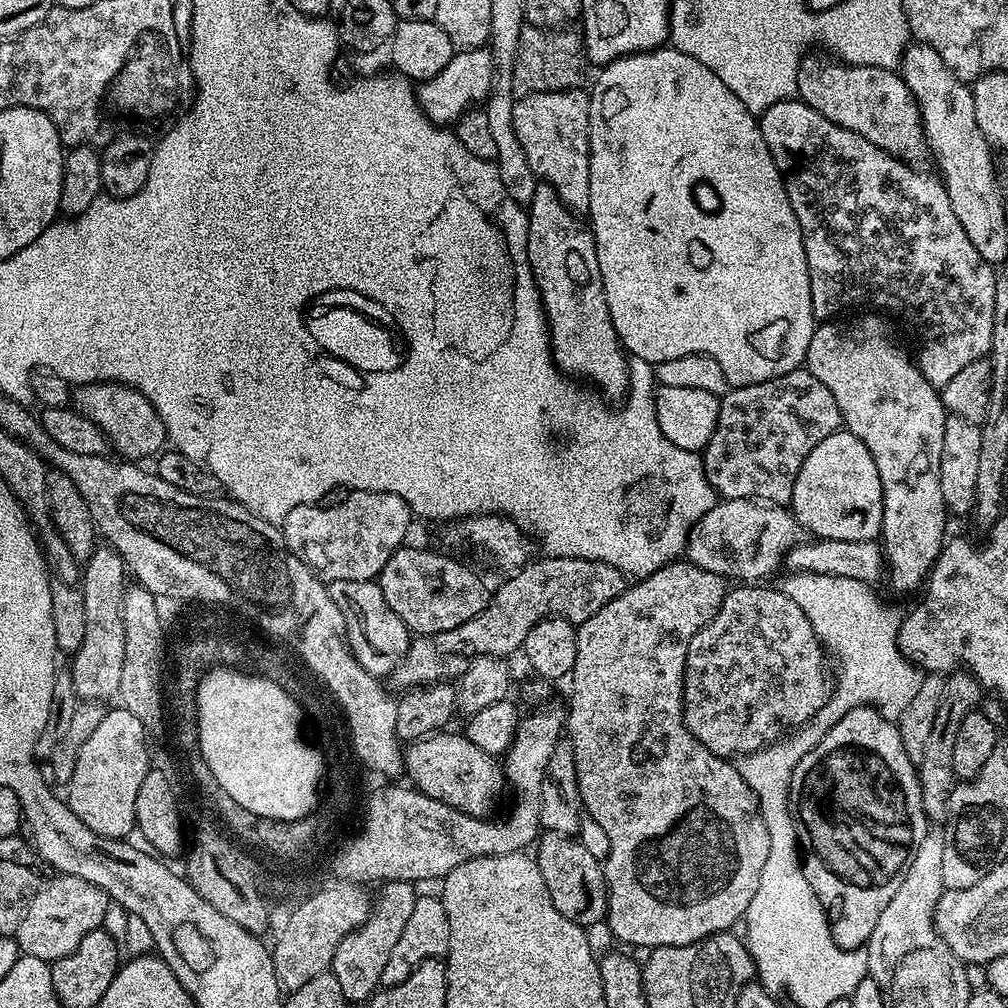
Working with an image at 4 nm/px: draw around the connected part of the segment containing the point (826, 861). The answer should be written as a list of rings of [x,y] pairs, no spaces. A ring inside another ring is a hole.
[[[865,706],[847,712],[801,758],[798,766],[794,766],[792,781],[788,787],[788,802],[792,806],[792,816],[796,819],[796,839],[802,849],[802,863],[806,874],[806,882],[810,882],[814,894],[819,898],[824,911],[828,913],[834,942],[838,947],[845,950],[863,949],[869,938],[874,934],[874,926],[878,926],[878,918],[882,918],[882,910],[886,910],[890,898],[894,898],[894,894],[898,894],[898,886],[902,886],[906,874],[910,874],[910,866],[918,854],[918,846],[922,846],[922,838],[926,831],[926,817],[922,806],[922,786],[920,785],[918,768],[917,765],[913,764],[902,746],[899,727],[874,708]]]

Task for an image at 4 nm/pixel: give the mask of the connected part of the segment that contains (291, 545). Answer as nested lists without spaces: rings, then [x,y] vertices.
[[[349,491],[345,496],[348,497],[341,504],[332,504],[329,508],[303,504],[290,510],[282,525],[284,540],[288,544],[288,549],[325,582],[376,580],[397,548],[407,541],[404,539],[408,536],[408,527],[414,523],[412,511],[405,500],[398,498],[398,494]]]

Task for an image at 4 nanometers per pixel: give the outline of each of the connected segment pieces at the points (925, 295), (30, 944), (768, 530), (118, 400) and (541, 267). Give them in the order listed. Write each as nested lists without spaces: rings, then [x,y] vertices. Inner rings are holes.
[[[799,98],[774,102],[774,106],[765,108],[759,113],[758,119],[762,138],[778,166],[780,177],[783,178],[786,186],[786,194],[790,198],[790,206],[794,206],[794,214],[800,223],[810,274],[810,302],[817,321],[828,322],[833,318],[843,317],[840,315],[850,311],[851,308],[871,310],[873,313],[887,314],[889,317],[901,316],[916,331],[916,336],[920,339],[920,353],[915,353],[914,356],[920,366],[920,372],[938,390],[943,389],[944,384],[950,382],[950,378],[954,378],[966,366],[970,366],[970,362],[985,359],[990,353],[990,334],[994,334],[996,272],[993,265],[985,262],[982,254],[974,250],[974,242],[966,238],[966,230],[962,230],[962,222],[958,222],[958,217],[954,214],[954,206],[950,206],[950,198],[948,191],[944,189],[943,179],[936,174],[931,176],[930,173],[923,172],[920,166],[913,166],[907,160],[899,160],[896,156],[882,151],[878,146],[874,146],[874,142],[866,142],[862,134],[854,134],[854,130],[846,130],[830,122],[830,118],[822,118],[818,110],[814,110]]]
[[[63,874],[43,885],[33,896],[22,922],[16,928],[14,939],[25,956],[42,958],[49,962],[70,954],[95,928],[101,927],[109,906],[108,895],[98,886],[86,882],[86,878],[74,878]]]
[[[721,499],[709,508],[688,535],[686,560],[729,581],[763,581],[763,576],[785,563],[790,549],[805,543],[805,530],[787,507],[759,500]]]
[[[78,384],[71,389],[70,404],[76,411],[83,414],[86,418],[90,418],[90,422],[94,422],[94,426],[98,430],[102,430],[102,434],[108,439],[111,451],[117,457],[123,458],[128,462],[144,462],[149,458],[155,457],[157,453],[165,447],[168,435],[166,434],[166,426],[162,426],[162,418],[158,418],[158,410],[154,410],[152,403],[146,399],[138,390],[128,388],[124,384]]]
[[[543,182],[537,183],[526,215],[528,261],[540,291],[540,300],[544,304],[544,317],[548,319],[552,363],[569,378],[597,384],[601,392],[599,395],[605,401],[623,401],[628,394],[630,360],[610,322],[610,310],[606,306],[606,294],[602,286],[602,270],[598,270],[598,250],[591,227],[585,221],[583,224],[580,221],[583,219],[560,201],[556,190]]]

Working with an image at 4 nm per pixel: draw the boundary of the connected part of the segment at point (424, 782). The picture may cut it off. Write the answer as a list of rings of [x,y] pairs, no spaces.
[[[452,730],[411,741],[404,752],[403,771],[421,794],[470,816],[491,817],[500,791],[506,788],[505,771],[497,757],[478,750],[467,736],[455,736]]]

